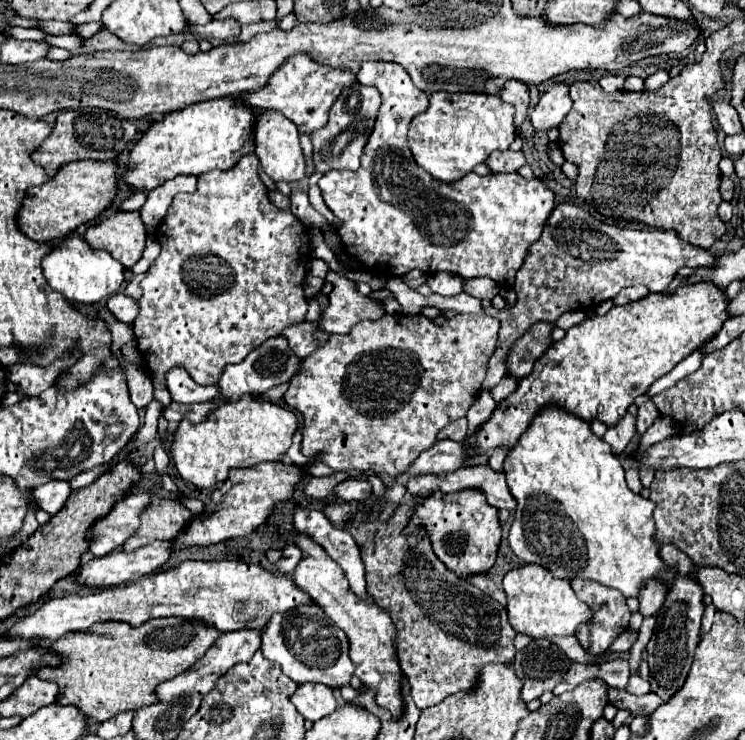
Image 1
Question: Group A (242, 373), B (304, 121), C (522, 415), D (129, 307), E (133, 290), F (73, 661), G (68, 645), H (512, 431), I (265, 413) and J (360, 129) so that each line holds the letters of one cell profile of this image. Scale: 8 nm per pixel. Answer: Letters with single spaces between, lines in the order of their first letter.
A
B
C H
D
E
F G
I
J

